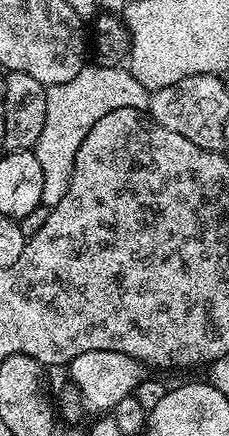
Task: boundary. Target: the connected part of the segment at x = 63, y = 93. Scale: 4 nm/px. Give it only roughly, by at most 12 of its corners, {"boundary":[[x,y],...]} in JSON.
{"boundary":[[86,63],[51,84],[35,151],[42,205],[67,194],[91,126],[150,92],[128,67]]}

